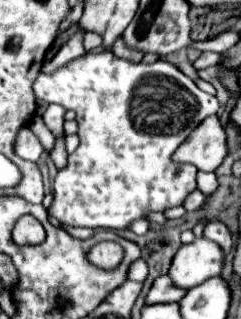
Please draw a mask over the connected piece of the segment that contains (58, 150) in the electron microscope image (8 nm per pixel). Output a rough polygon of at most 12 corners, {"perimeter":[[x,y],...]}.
{"perimeter":[[55,136],[55,146],[49,152],[57,168],[67,164],[63,136]]}

